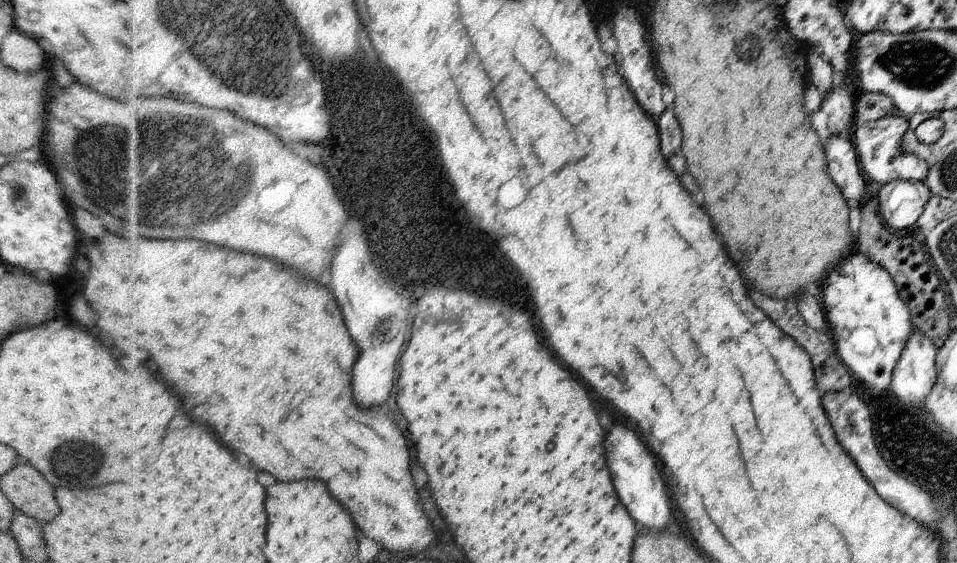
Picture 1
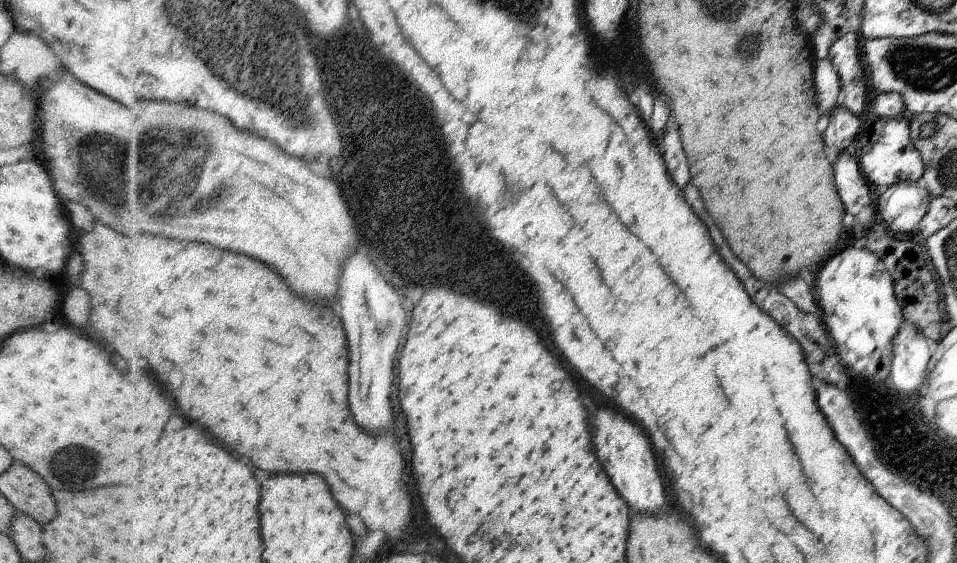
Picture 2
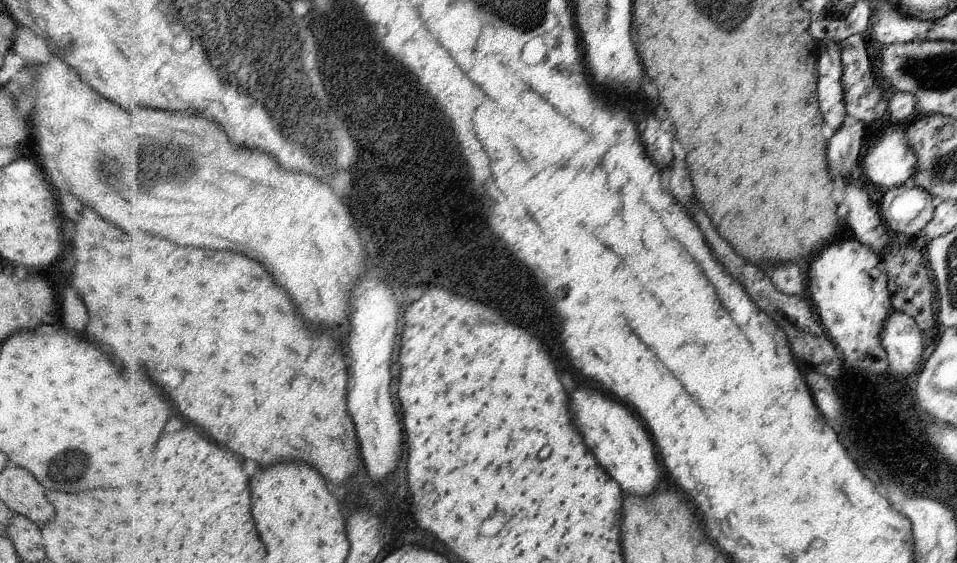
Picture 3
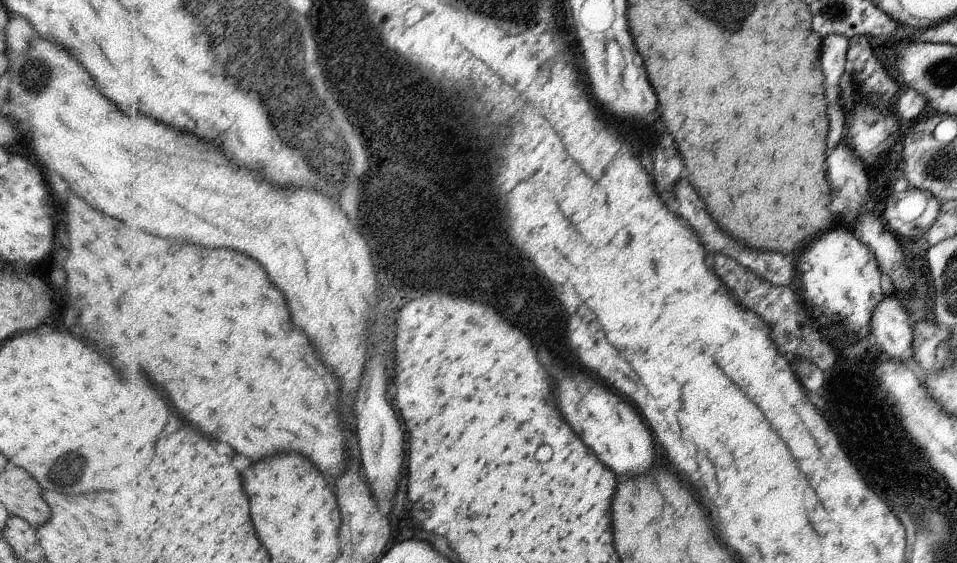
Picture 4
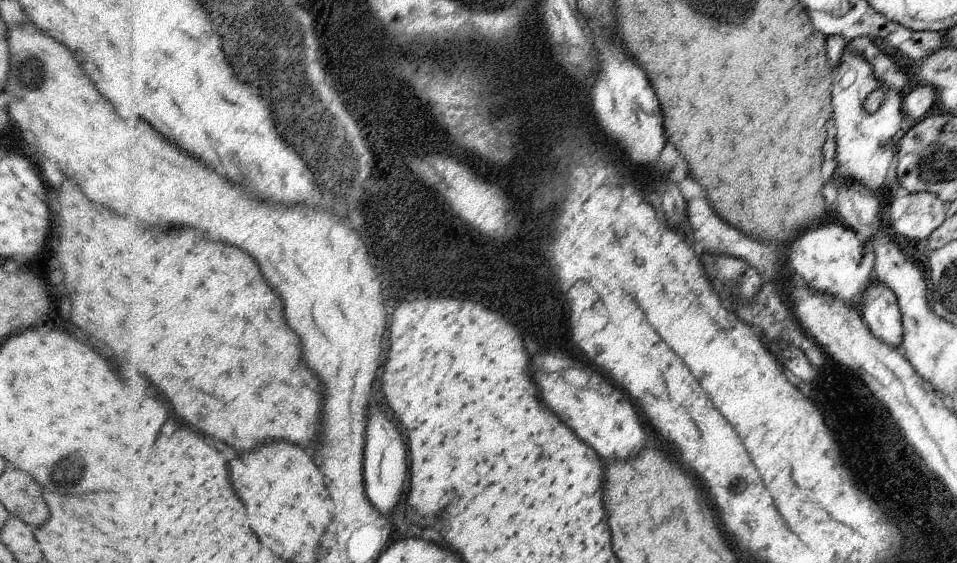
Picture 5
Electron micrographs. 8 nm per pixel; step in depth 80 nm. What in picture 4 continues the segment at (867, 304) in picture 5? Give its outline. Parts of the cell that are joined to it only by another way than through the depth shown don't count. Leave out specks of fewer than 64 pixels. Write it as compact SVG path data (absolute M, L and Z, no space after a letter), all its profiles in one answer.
M892 293L884 295L871 316L871 339L885 356L905 360L912 354L912 325L908 310L898 297Z

